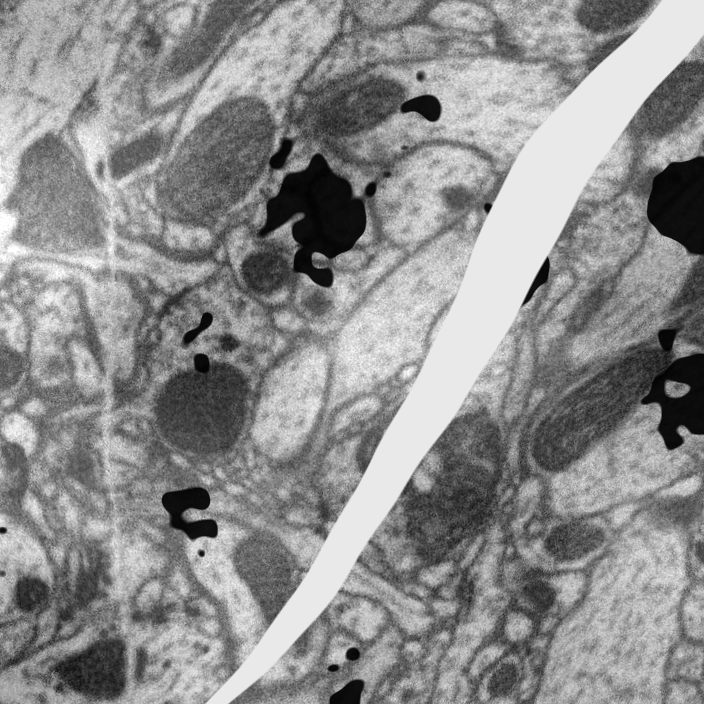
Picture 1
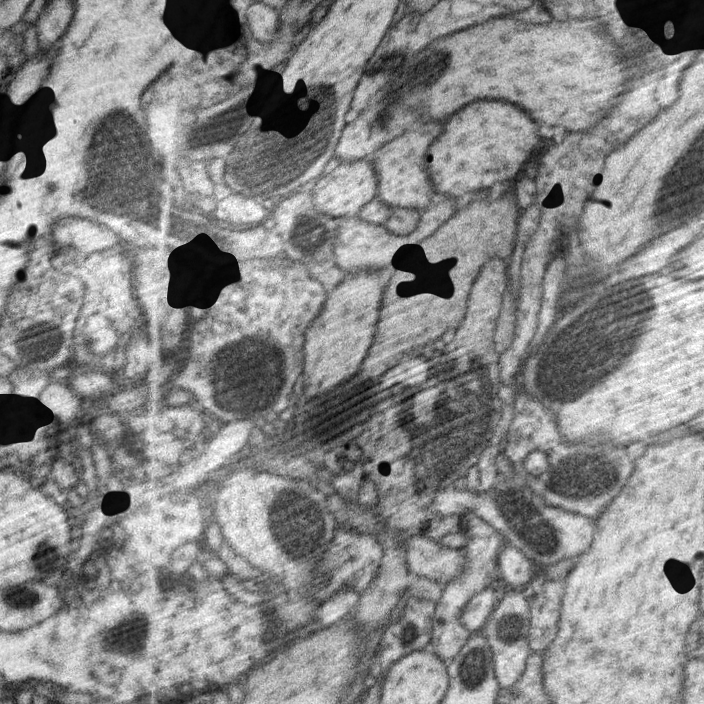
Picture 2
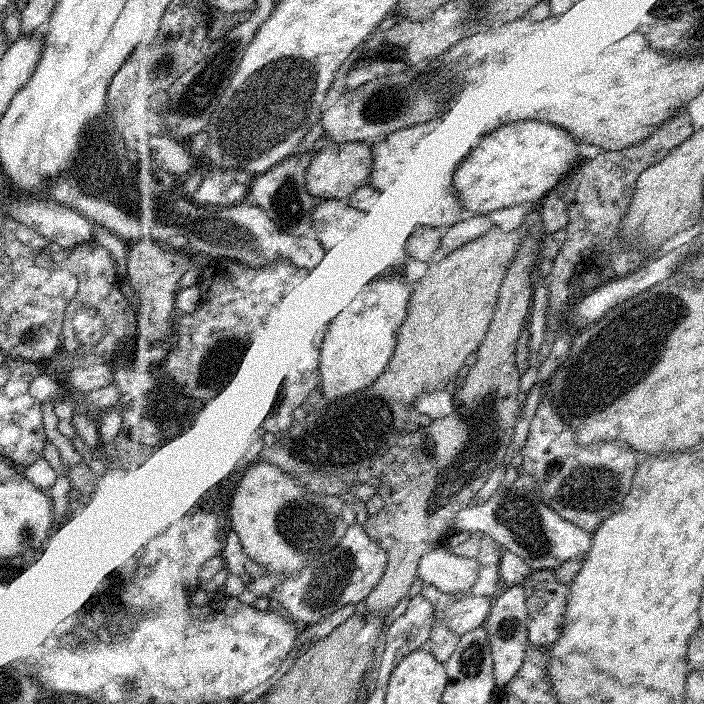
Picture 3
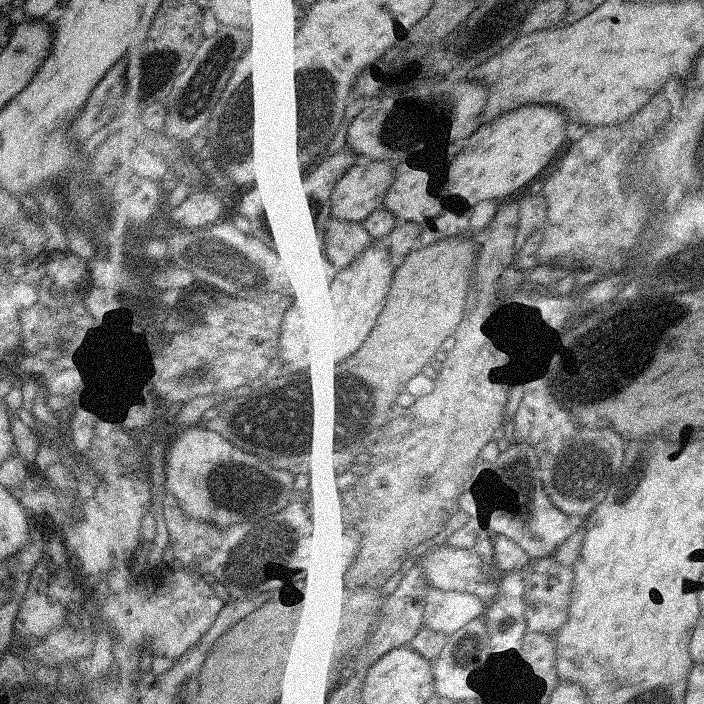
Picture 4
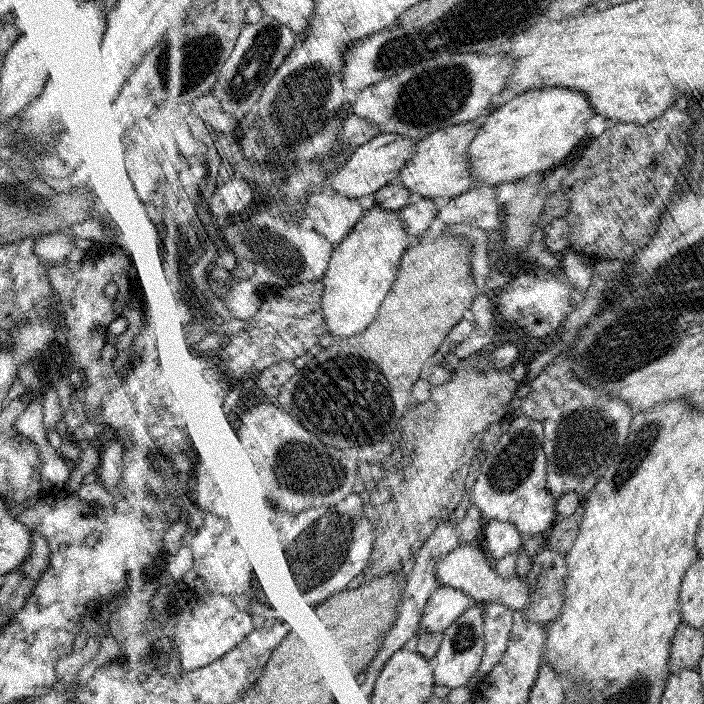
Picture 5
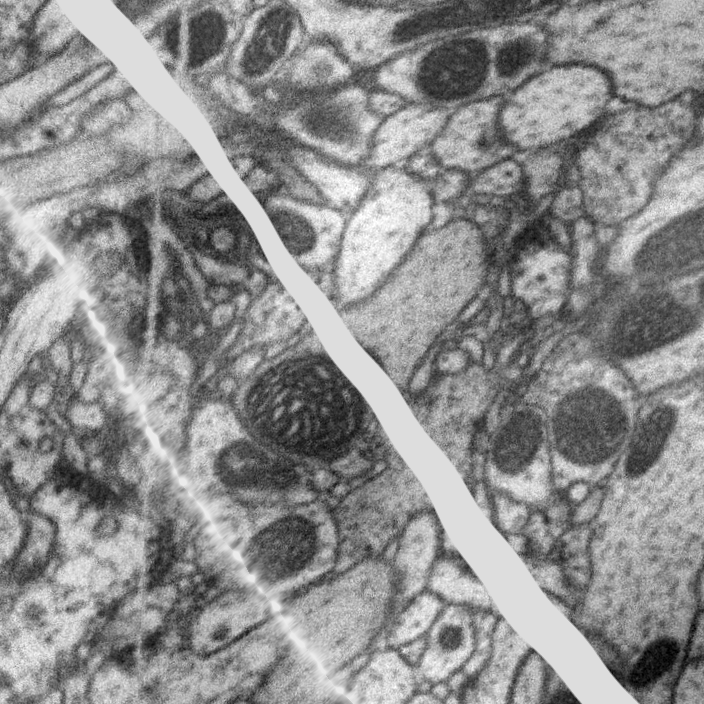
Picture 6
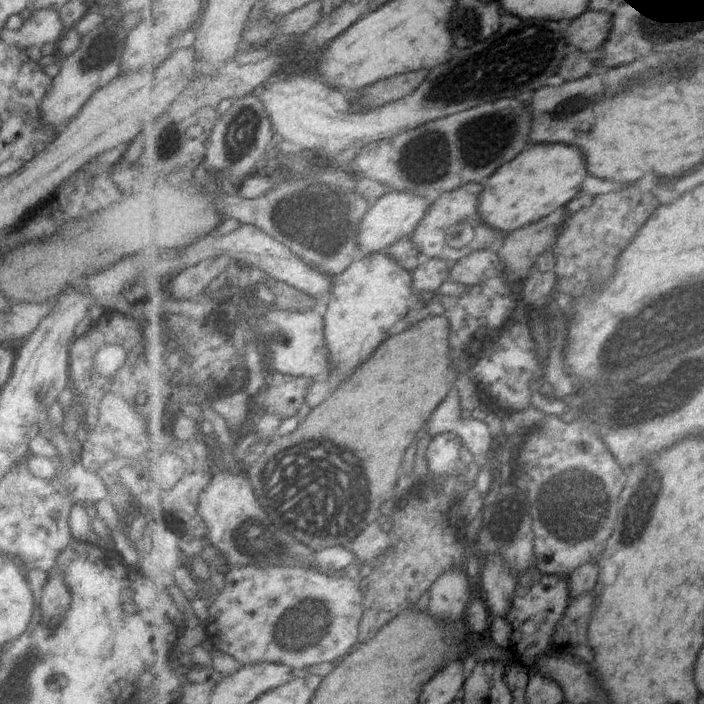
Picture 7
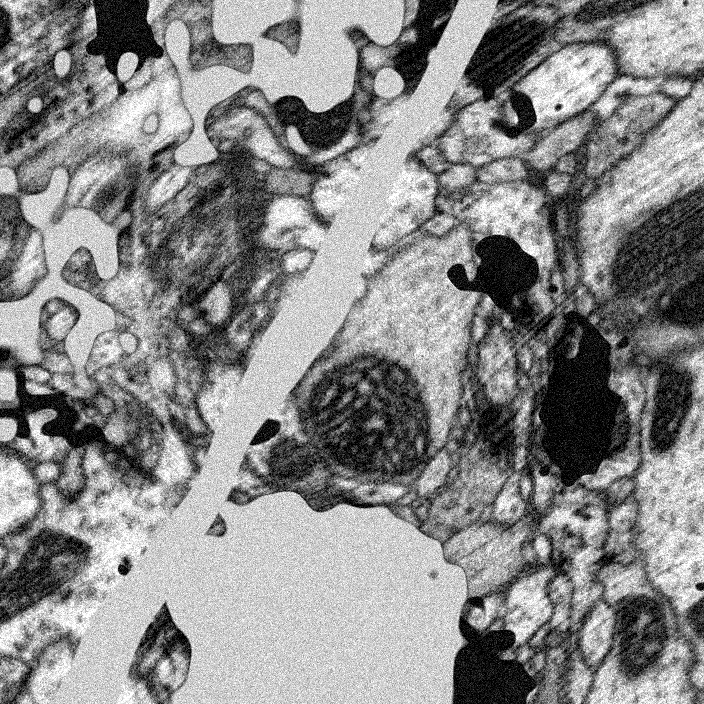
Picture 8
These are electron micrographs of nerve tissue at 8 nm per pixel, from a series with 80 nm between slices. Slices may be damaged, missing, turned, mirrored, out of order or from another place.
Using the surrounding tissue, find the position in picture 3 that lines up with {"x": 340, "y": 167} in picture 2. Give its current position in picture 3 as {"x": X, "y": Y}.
{"x": 324, "y": 150}

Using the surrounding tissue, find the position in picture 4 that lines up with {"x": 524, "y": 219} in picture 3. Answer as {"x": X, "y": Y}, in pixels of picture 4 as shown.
{"x": 496, "y": 216}

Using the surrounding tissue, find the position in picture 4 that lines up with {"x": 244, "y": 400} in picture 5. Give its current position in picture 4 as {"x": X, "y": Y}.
{"x": 174, "y": 412}

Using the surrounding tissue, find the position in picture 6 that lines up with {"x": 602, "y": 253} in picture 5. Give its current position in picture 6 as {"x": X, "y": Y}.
{"x": 607, "y": 221}

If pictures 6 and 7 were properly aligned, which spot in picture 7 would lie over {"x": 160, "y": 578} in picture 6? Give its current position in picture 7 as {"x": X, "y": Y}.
{"x": 176, "y": 643}

